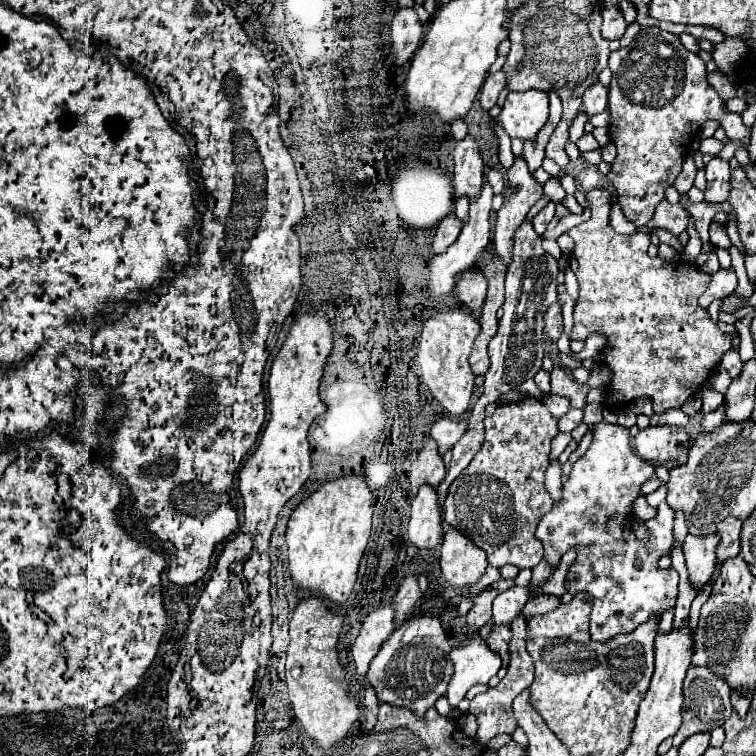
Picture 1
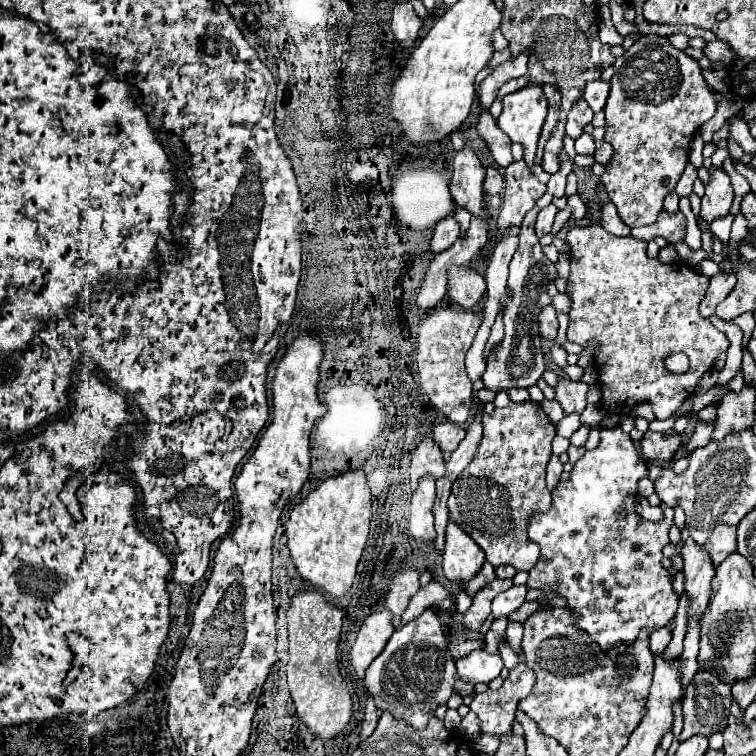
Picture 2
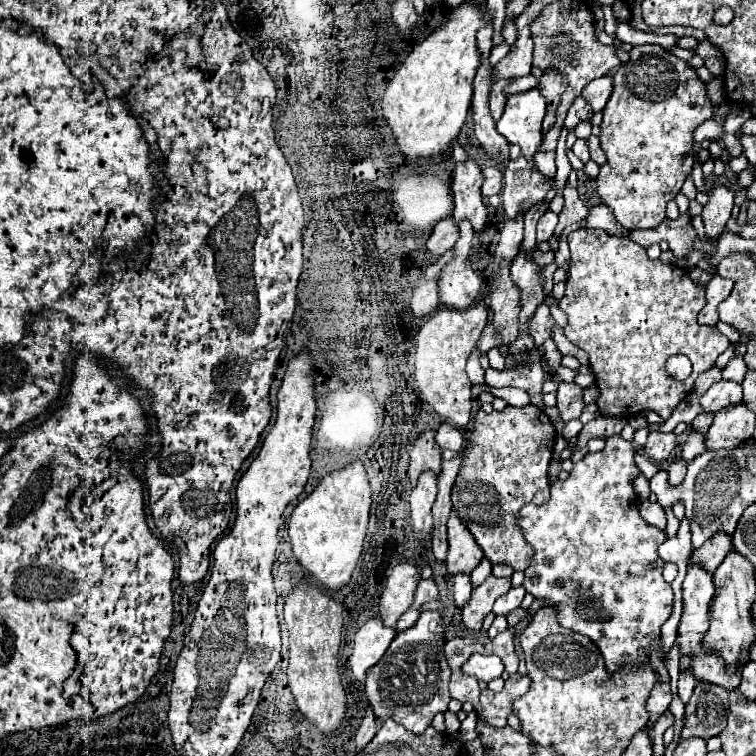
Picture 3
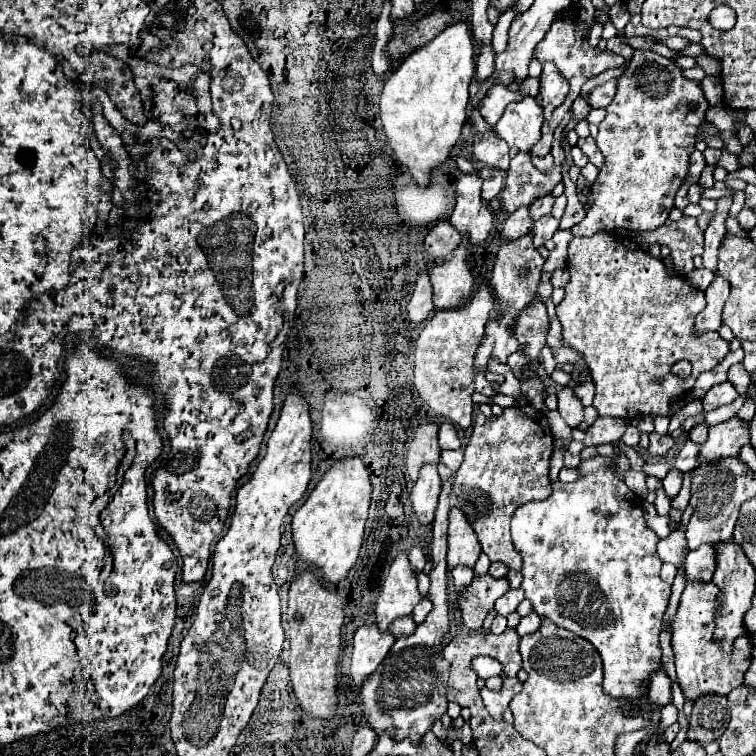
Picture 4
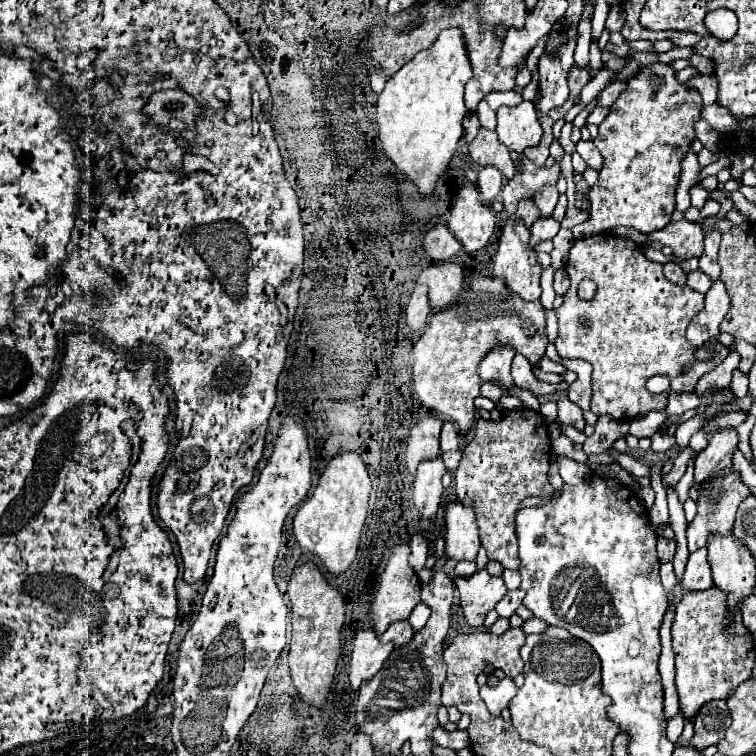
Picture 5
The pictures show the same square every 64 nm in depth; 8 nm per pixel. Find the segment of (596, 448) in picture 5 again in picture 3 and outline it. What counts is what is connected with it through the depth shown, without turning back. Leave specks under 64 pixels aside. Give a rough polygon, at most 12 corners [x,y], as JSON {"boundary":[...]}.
{"boundary":[[598,416],[582,428],[576,444],[620,434],[626,418]]}

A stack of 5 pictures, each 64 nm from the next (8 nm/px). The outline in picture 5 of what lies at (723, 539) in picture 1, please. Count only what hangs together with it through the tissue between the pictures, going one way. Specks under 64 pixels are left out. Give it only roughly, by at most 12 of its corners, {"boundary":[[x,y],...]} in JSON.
{"boundary":[[706,548],[690,554],[682,594],[712,588]]}

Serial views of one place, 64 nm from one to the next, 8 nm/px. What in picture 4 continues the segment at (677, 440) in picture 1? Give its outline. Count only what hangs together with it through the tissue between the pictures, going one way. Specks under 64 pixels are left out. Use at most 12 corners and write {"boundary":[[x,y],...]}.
{"boundary":[[650,434],[648,452],[664,456],[674,446],[670,436]]}

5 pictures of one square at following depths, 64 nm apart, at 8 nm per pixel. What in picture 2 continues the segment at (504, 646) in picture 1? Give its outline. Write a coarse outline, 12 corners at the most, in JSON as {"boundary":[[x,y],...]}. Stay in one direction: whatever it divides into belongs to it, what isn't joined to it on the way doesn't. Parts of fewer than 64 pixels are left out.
{"boundary":[[496,618],[486,634],[486,650],[498,654],[508,618]]}

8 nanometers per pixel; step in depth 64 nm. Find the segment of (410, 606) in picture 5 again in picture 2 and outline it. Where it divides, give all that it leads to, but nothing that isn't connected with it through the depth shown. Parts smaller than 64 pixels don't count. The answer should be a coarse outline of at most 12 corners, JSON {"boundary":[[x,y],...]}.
{"boundary":[[400,570],[384,600],[394,628],[410,598],[420,588],[416,570]]}

